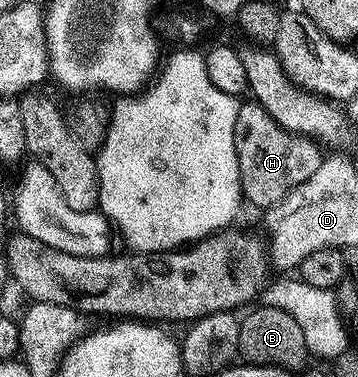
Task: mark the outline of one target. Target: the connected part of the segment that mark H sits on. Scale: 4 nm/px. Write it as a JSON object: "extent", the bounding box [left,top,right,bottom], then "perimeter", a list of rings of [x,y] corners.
{"extent":[235,99,324,211],"perimeter":[[[251,99],[240,104],[235,128],[235,150],[239,164],[239,186],[246,204],[266,211],[280,205],[293,187],[305,183],[313,171],[324,161],[324,156],[301,135],[290,135],[263,110],[258,101]]]}

